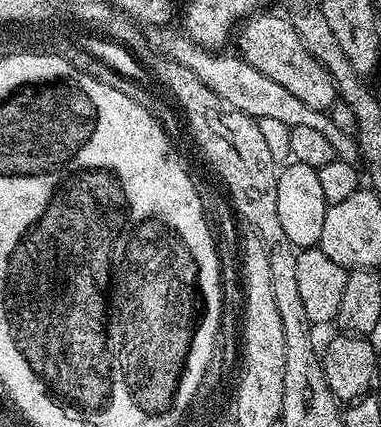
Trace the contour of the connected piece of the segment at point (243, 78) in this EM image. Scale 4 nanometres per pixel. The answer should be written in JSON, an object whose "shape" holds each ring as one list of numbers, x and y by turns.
{"shape":[[170,28,163,29,159,33,162,34,158,38,159,52,162,53,162,56,167,56,171,61,180,63,181,66,195,72,198,80,203,81,208,88,212,89,212,92,220,96,234,110,242,111,261,121,282,123,289,128,315,129,316,132,323,133,327,137,328,144,332,145,337,161,354,165,361,161,357,139,337,128,327,111,308,108,280,84,248,65,240,56,234,54,222,56,220,52,204,49,200,44,196,44,192,39,186,37,185,33,177,33,173,34]]}

